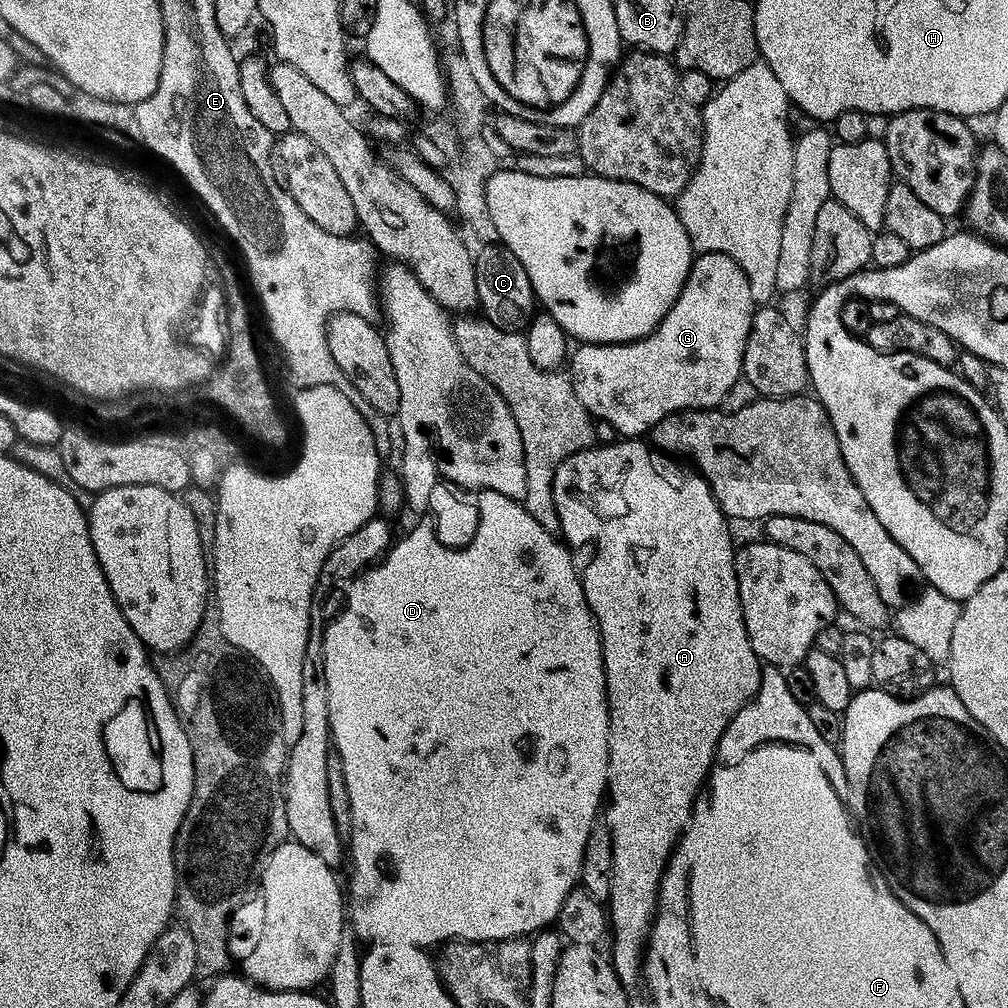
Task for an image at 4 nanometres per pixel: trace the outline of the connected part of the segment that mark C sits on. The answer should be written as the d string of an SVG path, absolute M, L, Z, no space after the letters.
M491 243L475 253L478 308L480 312L484 311L482 316L487 323L503 332L520 332L528 327L537 311L536 291L526 274L526 266L522 266L504 244Z

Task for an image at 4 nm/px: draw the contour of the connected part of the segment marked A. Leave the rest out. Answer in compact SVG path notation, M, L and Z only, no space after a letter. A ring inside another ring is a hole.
M620 438L612 444L584 448L581 452L570 454L557 466L553 480L553 500L560 523L558 532L576 562L588 609L592 611L592 619L600 633L600 651L604 654L604 673L608 691L608 787L606 789L608 805L602 820L610 830L610 842L614 850L614 866L606 911L610 917L610 936L611 940L613 939L610 963L616 971L620 985L626 990L632 990L632 987L635 984L639 985L642 980L646 941L658 911L660 879L668 860L672 857L672 849L676 847L676 841L684 833L684 827L692 817L692 807L696 805L696 798L701 795L705 787L708 774L712 770L712 761L716 758L716 747L726 726L745 708L748 701L754 698L758 690L762 667L762 661L756 657L750 646L750 638L746 634L746 626L742 618L736 581L736 554L732 536L728 533L729 521L724 511L716 505L716 500L711 494L705 495L705 500L695 500L690 493L683 492L680 488L676 489L656 469L652 455L654 455L653 449L643 439Z

